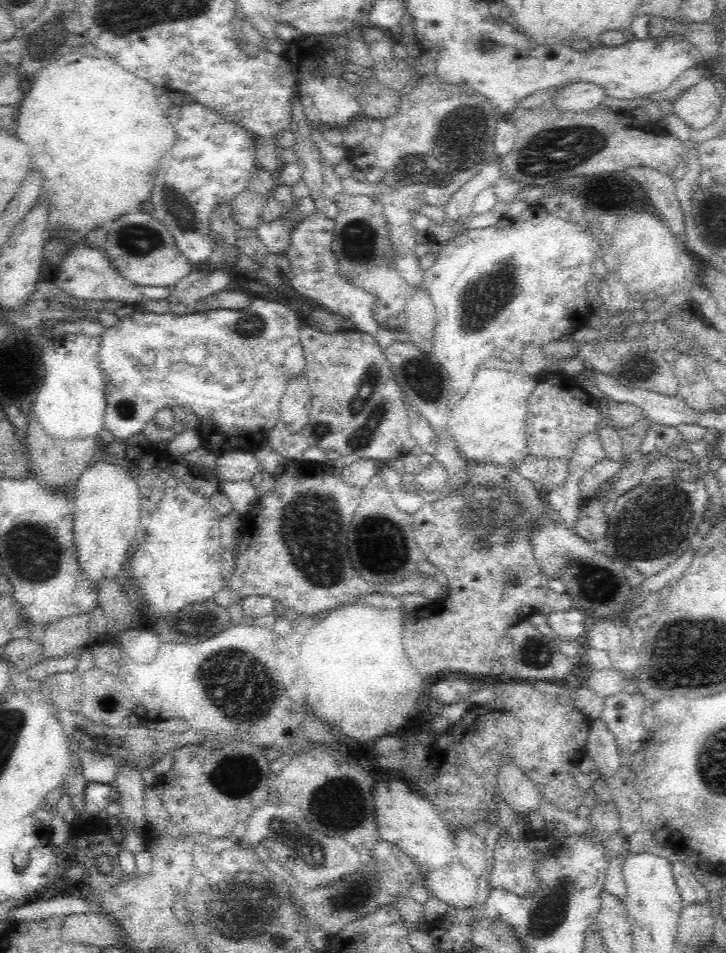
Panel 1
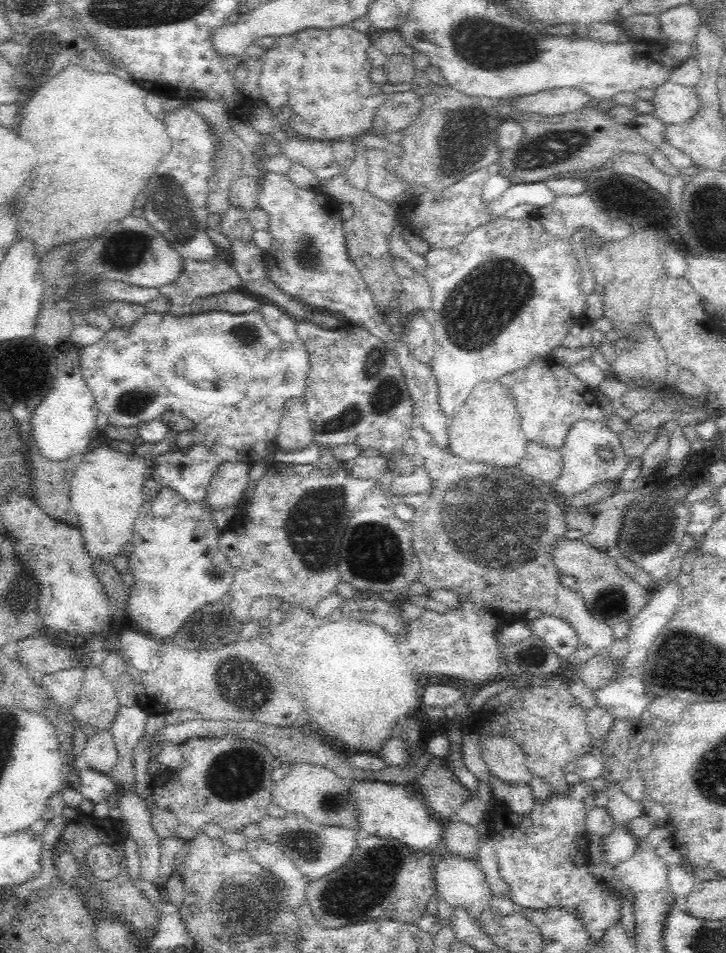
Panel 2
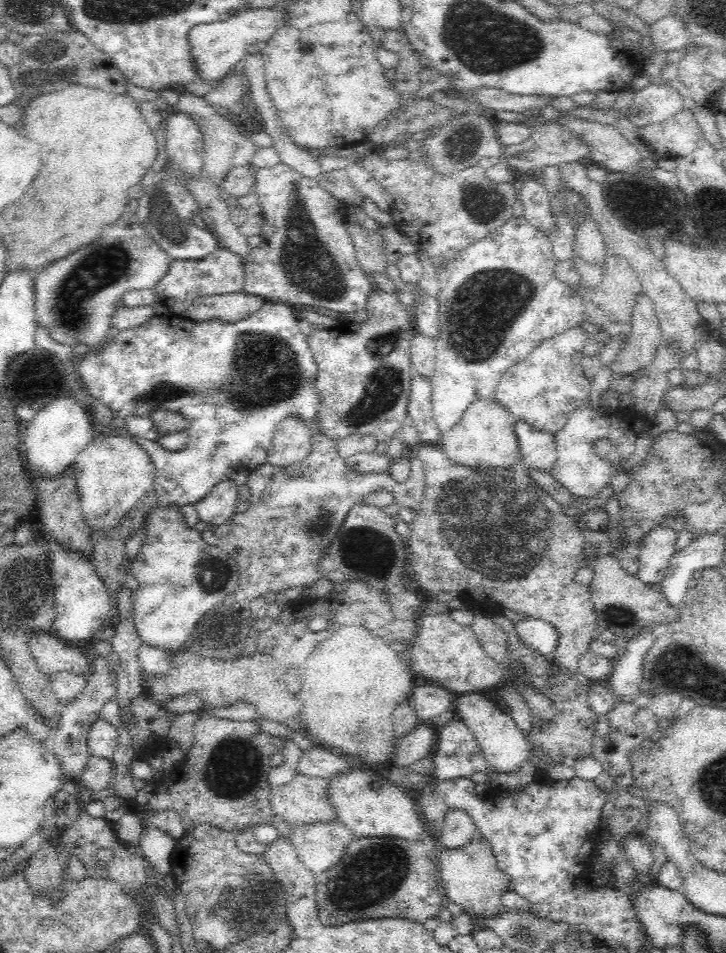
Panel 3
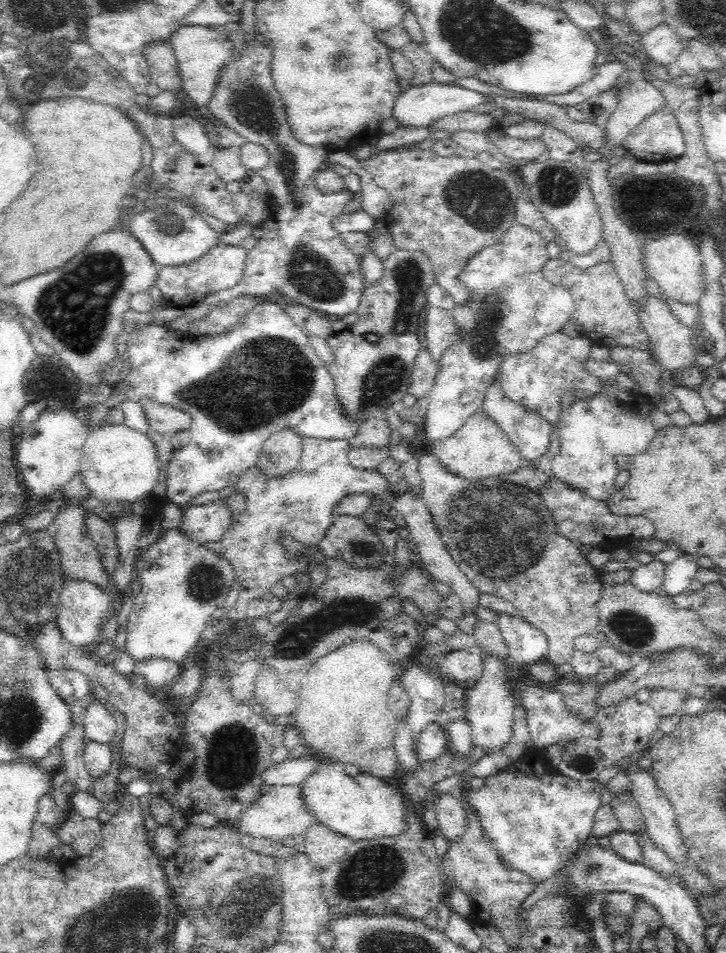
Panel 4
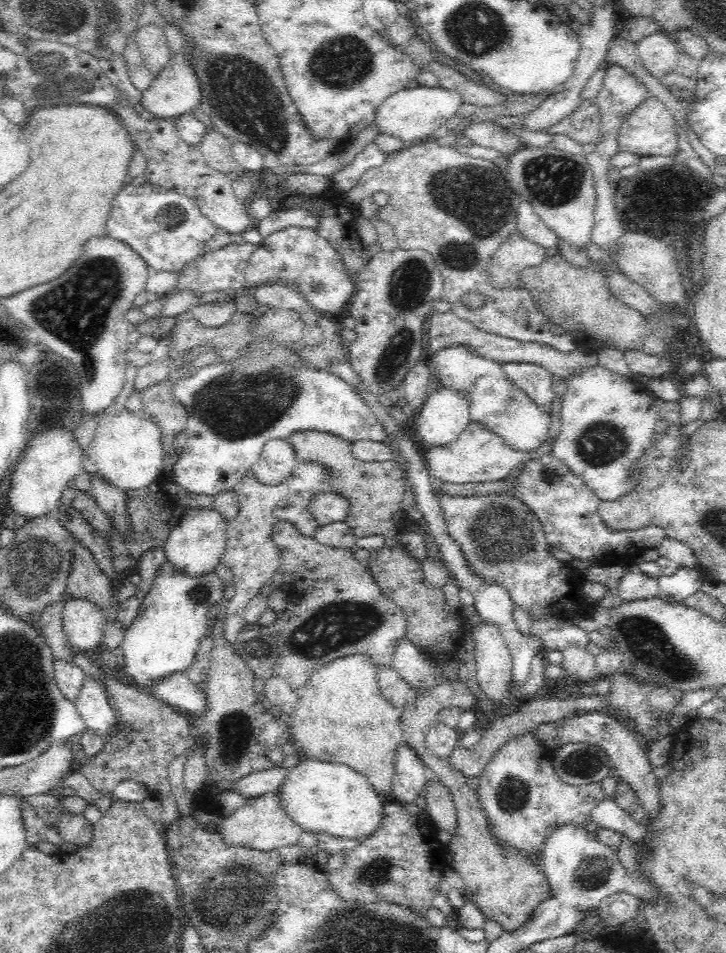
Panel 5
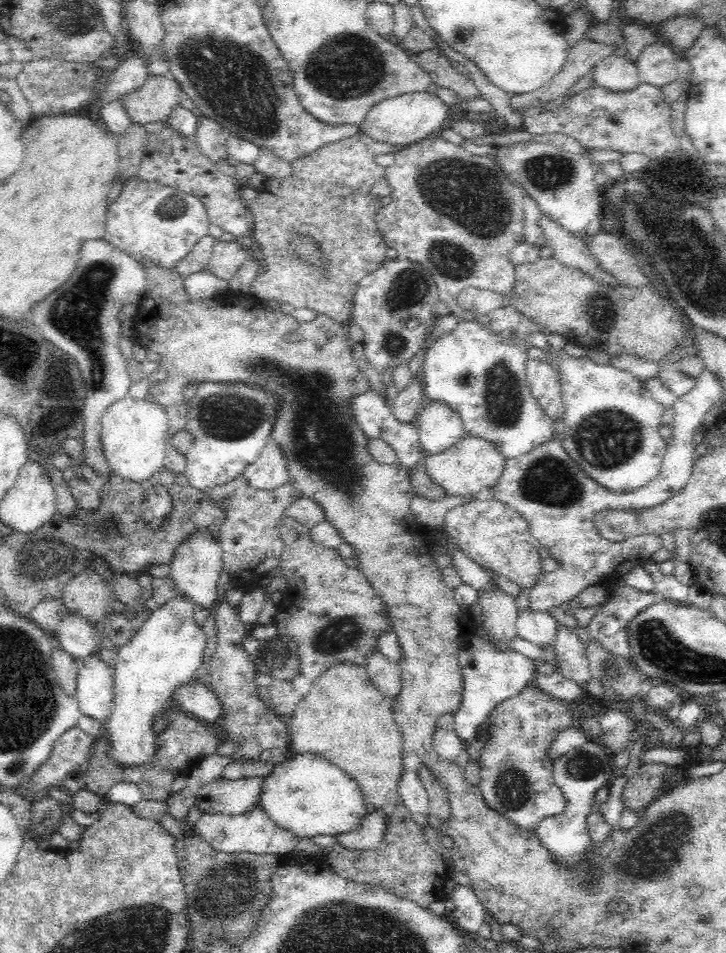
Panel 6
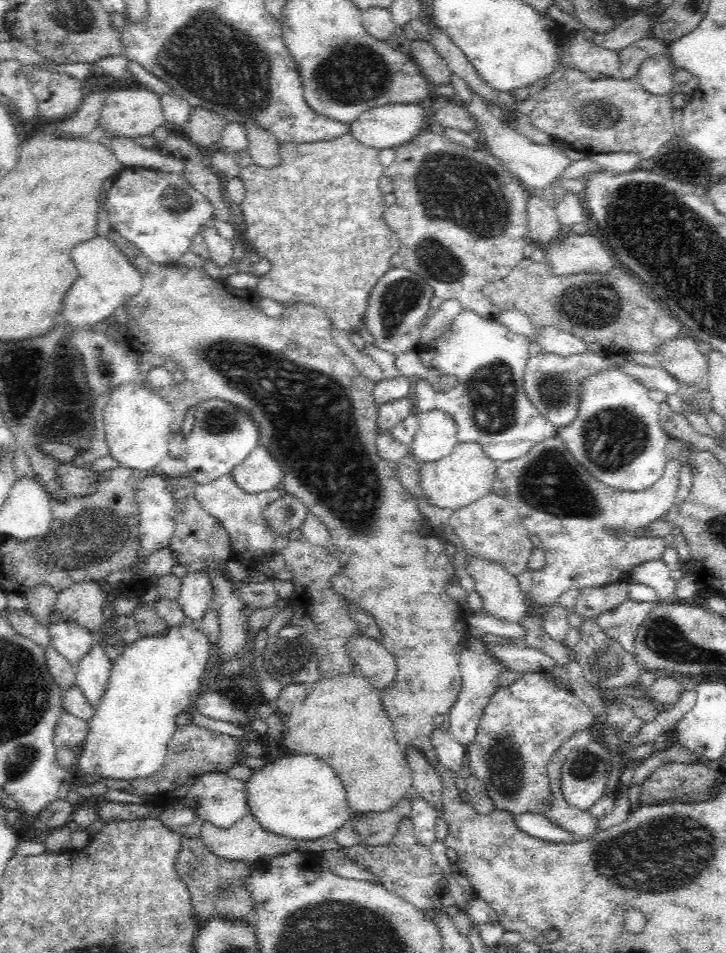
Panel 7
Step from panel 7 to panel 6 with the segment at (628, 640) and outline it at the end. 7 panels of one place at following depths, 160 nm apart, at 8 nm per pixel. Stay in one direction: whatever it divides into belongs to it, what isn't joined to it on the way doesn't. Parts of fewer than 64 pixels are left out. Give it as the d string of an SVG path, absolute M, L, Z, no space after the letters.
M624 583L617 588L612 598L600 607L590 624L585 626L585 630L592 641L600 643L604 651L629 659L626 624L630 622L630 618L634 618L634 614L642 612L654 602L653 590L638 590Z

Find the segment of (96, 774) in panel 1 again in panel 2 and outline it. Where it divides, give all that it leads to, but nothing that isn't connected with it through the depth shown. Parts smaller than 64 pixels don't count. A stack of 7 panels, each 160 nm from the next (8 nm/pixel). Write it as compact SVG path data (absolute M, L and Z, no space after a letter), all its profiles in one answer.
M102 729L102 732L86 739L84 744L81 757L88 767L110 777L115 770L118 754L113 737L108 730Z

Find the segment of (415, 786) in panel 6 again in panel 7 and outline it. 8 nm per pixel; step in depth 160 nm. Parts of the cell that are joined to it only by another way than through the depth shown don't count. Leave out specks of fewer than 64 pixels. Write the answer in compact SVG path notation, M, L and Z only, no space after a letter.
M412 791L410 795L410 812L407 816L413 822L413 829L418 842L429 848L432 842L437 839L434 836L436 834L434 826L436 826L436 820L440 816L440 812L418 793Z

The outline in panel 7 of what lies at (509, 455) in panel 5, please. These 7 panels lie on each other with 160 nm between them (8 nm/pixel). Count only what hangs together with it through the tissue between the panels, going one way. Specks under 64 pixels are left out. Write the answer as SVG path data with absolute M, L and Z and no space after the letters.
M458 442L450 454L439 458L434 462L421 463L420 486L425 493L424 498L429 500L434 506L440 508L450 508L456 510L462 506L468 506L471 502L476 502L485 494L492 493L492 486L495 479L498 463L485 454L485 450L478 442Z

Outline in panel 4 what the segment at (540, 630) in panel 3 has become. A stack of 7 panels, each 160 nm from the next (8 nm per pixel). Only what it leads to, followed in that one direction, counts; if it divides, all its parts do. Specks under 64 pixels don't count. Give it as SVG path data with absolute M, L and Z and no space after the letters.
M516 614L499 615L496 625L502 632L509 648L509 656L517 667L526 670L534 662L544 660L549 647L544 631Z

